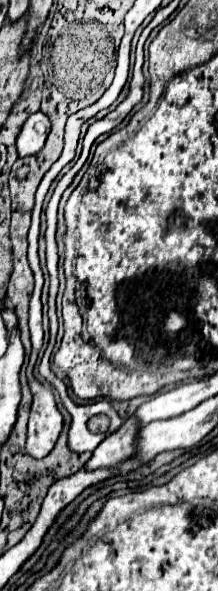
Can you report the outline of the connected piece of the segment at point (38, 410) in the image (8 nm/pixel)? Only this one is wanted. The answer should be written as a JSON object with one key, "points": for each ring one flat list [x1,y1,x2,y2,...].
{"points":[[30,383,30,391,34,401,32,401,30,419,28,419,26,451,34,459,42,459,54,449,60,437,64,419,48,387,44,387,42,383]]}

